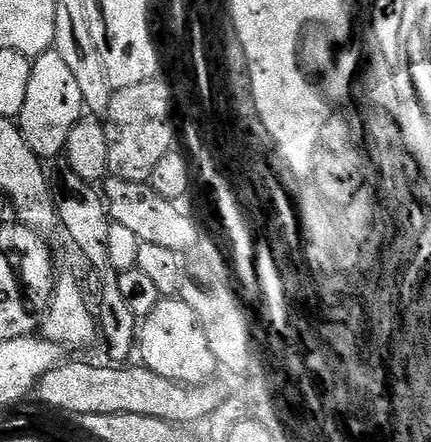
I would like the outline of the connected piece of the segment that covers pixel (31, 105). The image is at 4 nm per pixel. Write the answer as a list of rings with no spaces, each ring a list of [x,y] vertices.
[[[53,49],[35,56],[30,69],[30,86],[26,89],[26,105],[22,105],[22,113],[18,116],[24,144],[41,157],[56,155],[59,151],[61,154],[68,146],[74,125],[85,111],[81,86],[58,52]]]

